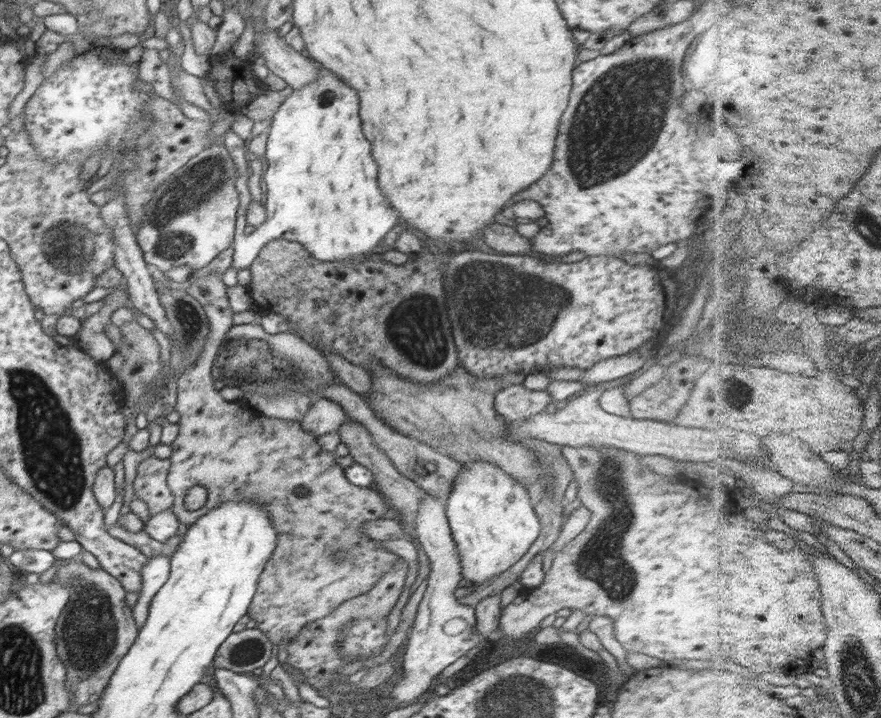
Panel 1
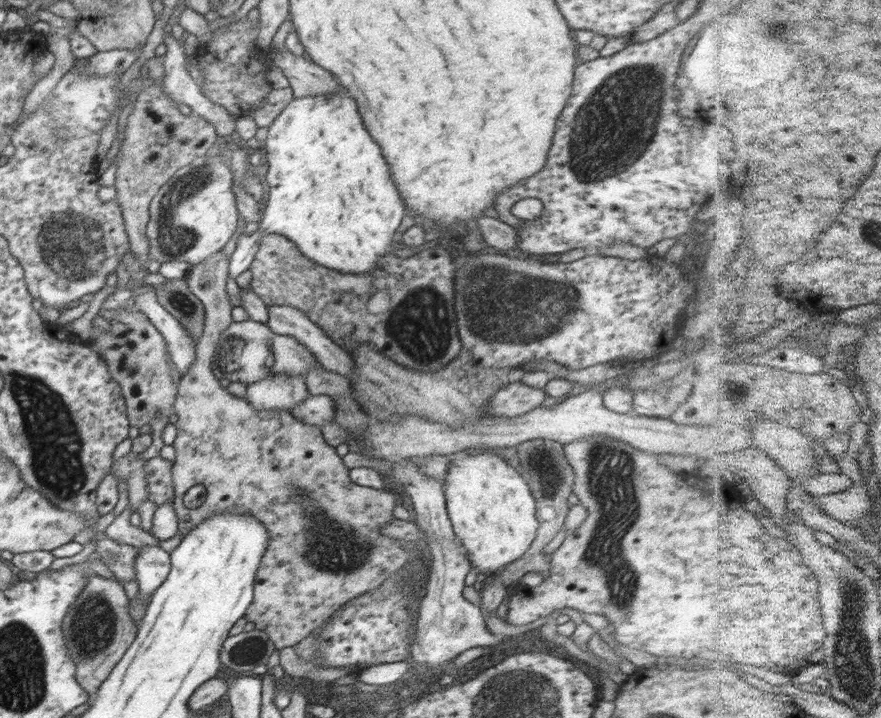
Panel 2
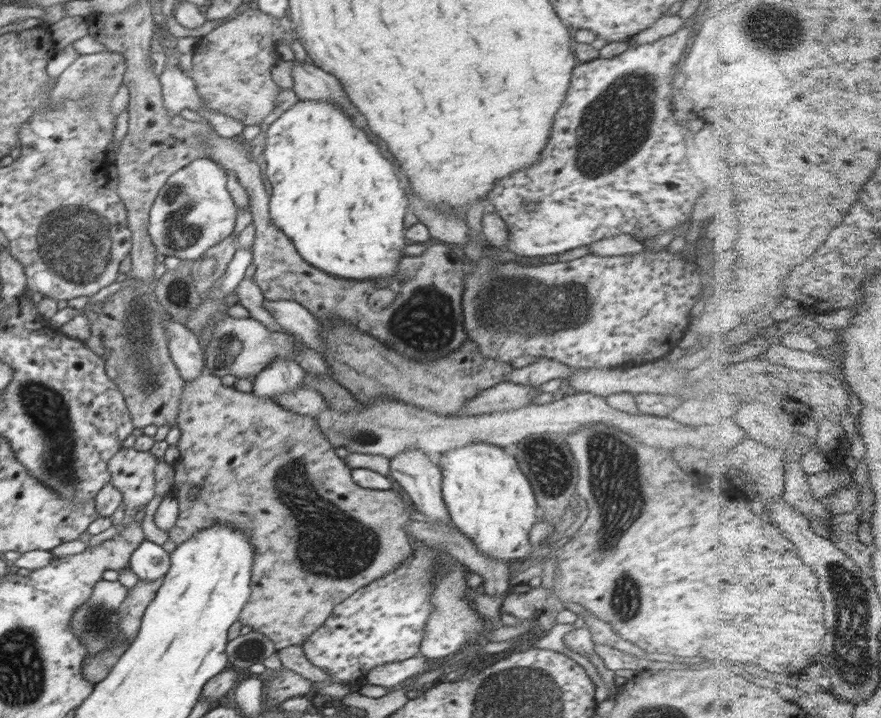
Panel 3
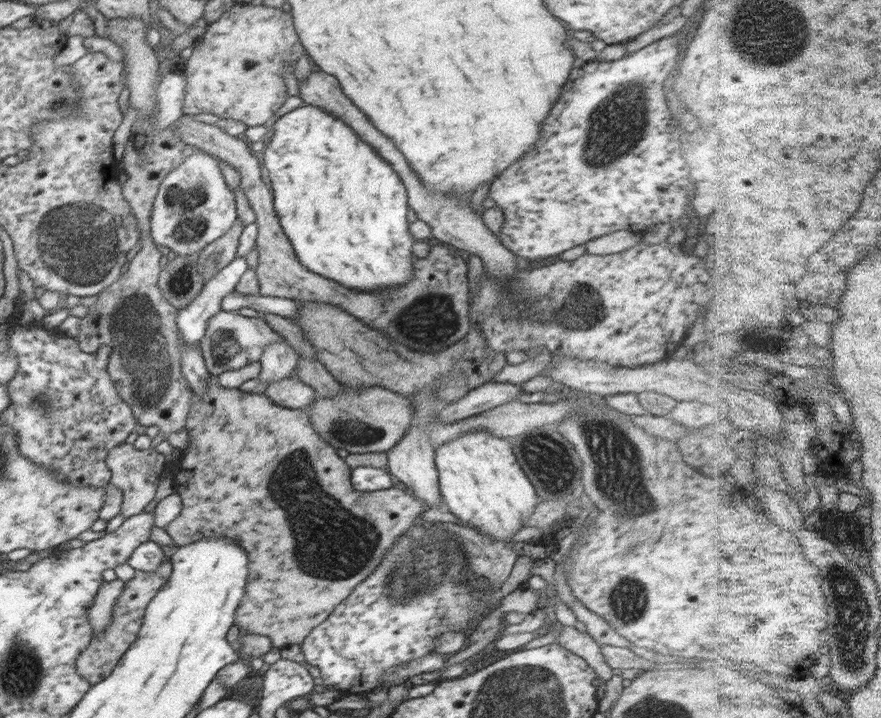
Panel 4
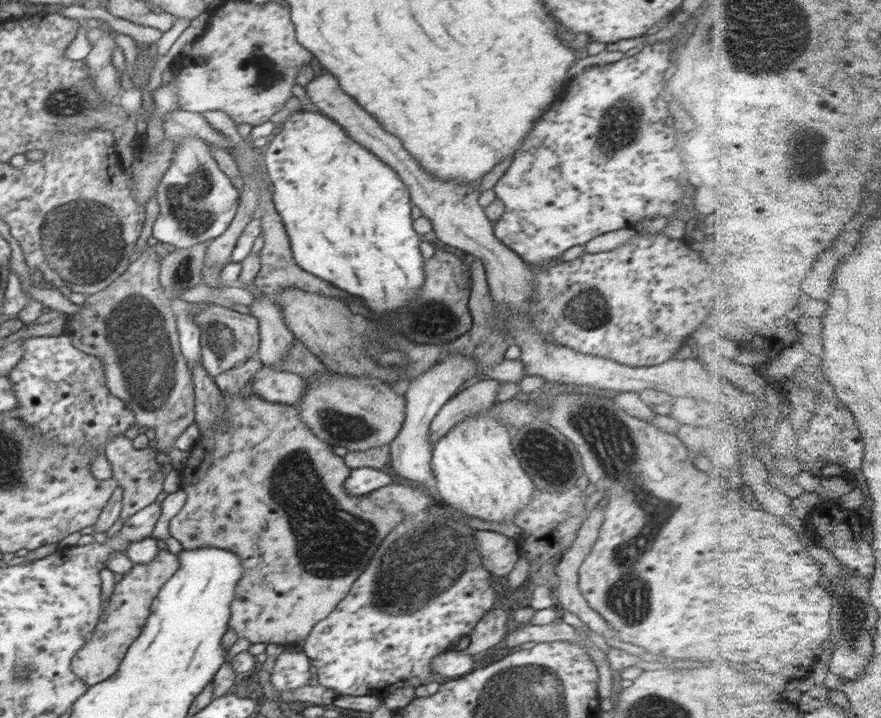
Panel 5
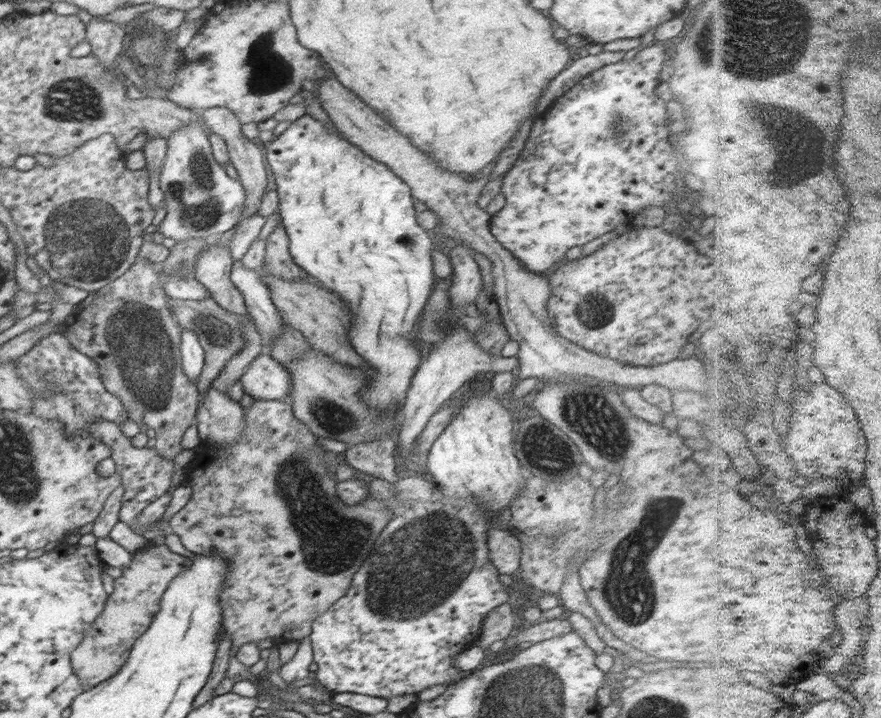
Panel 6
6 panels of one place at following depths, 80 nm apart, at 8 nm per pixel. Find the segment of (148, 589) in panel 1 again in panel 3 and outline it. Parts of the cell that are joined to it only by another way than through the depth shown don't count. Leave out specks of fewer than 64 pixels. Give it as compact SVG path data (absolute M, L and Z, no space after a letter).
M142 541L129 558L129 566L139 580L152 582L157 578L163 578L169 571L171 562L169 553L162 549L160 544Z

